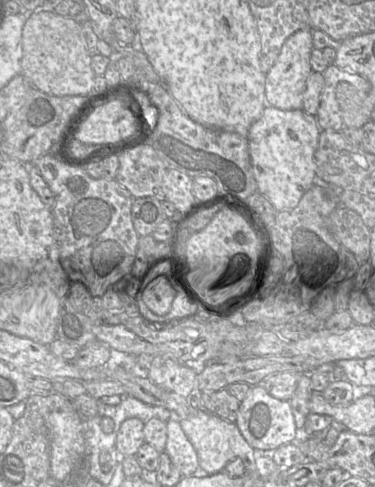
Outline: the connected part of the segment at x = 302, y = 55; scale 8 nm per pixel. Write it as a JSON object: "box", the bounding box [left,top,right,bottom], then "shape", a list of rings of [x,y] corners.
{"box":[265,29,313,110],"shape":[[[300,29],[290,35],[283,43],[279,55],[265,74],[266,104],[281,110],[300,110],[303,108],[303,94],[306,81],[313,71],[310,65],[313,29]]]}

